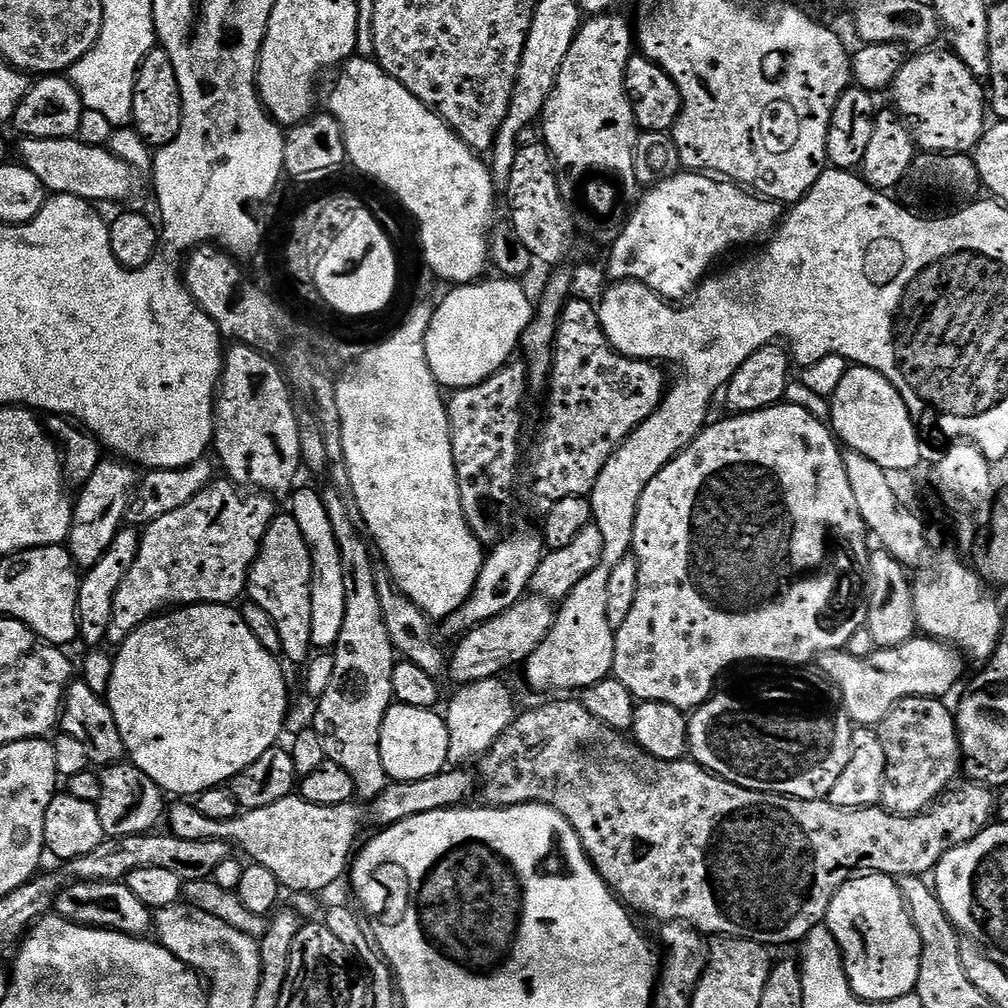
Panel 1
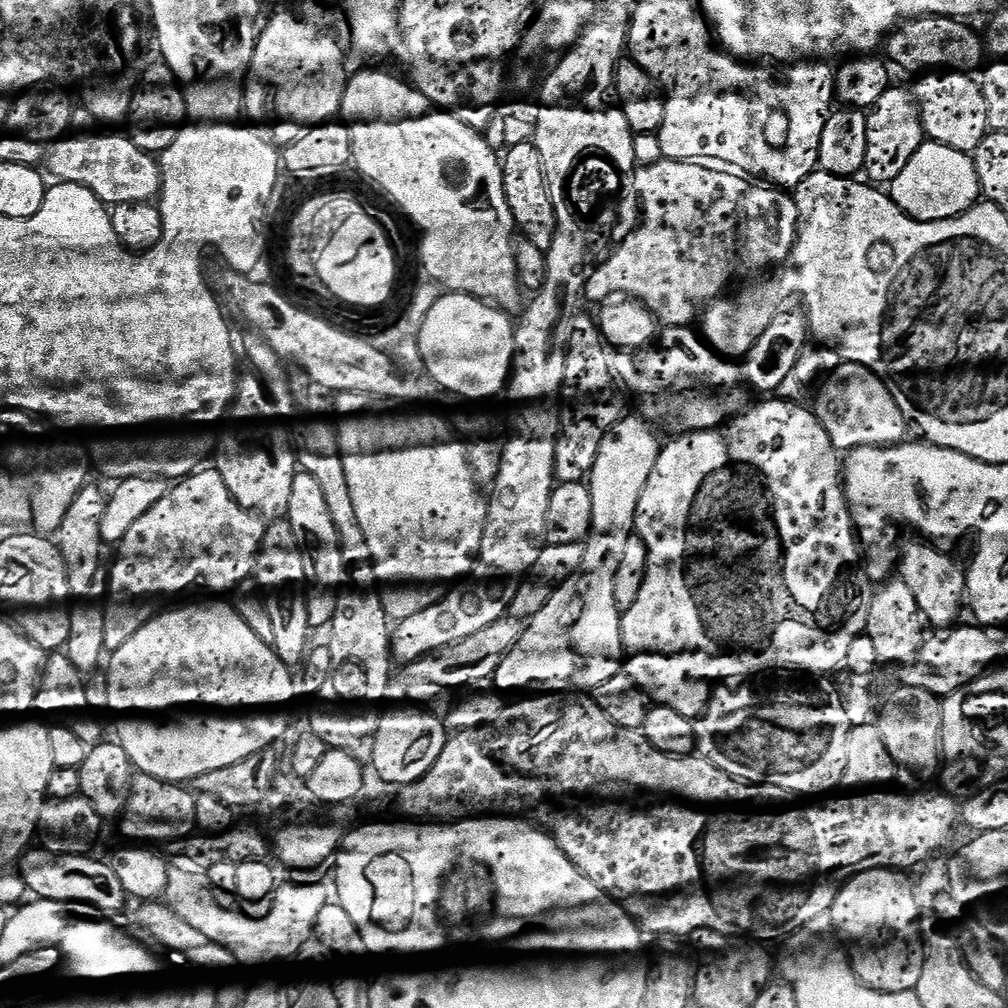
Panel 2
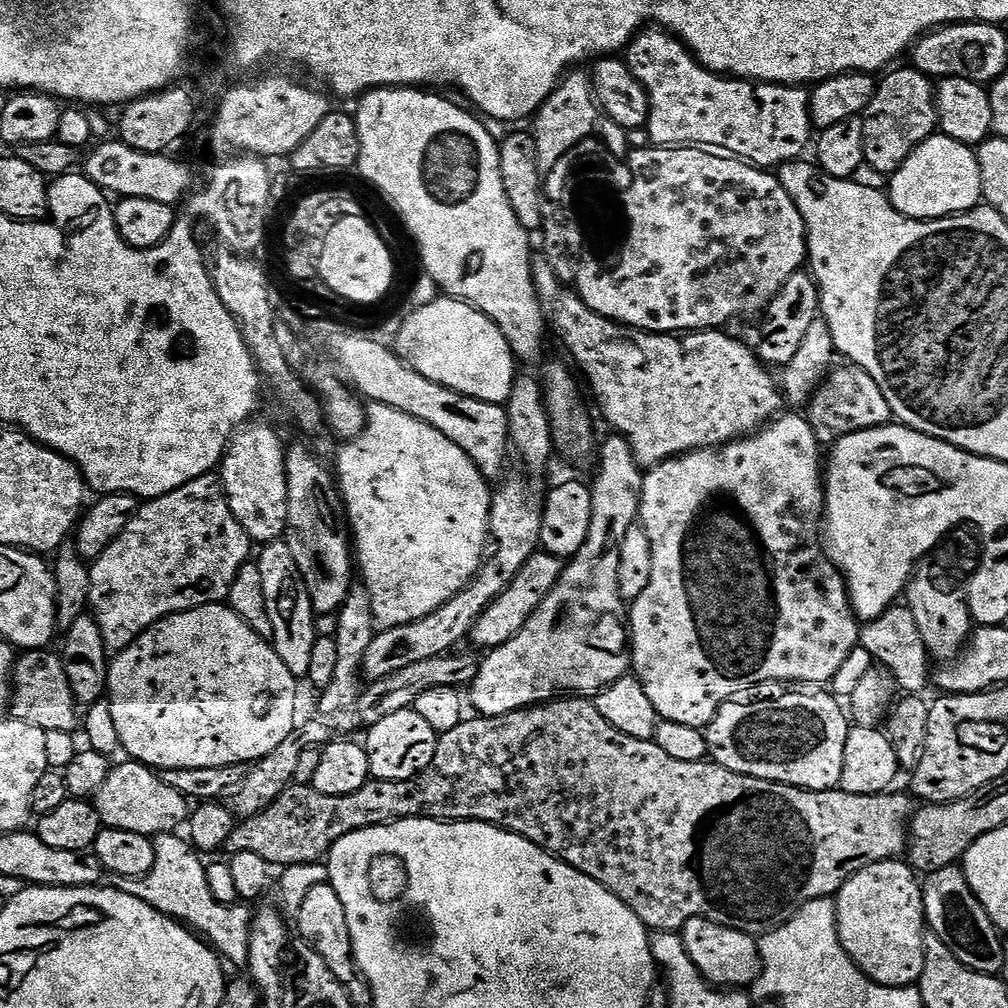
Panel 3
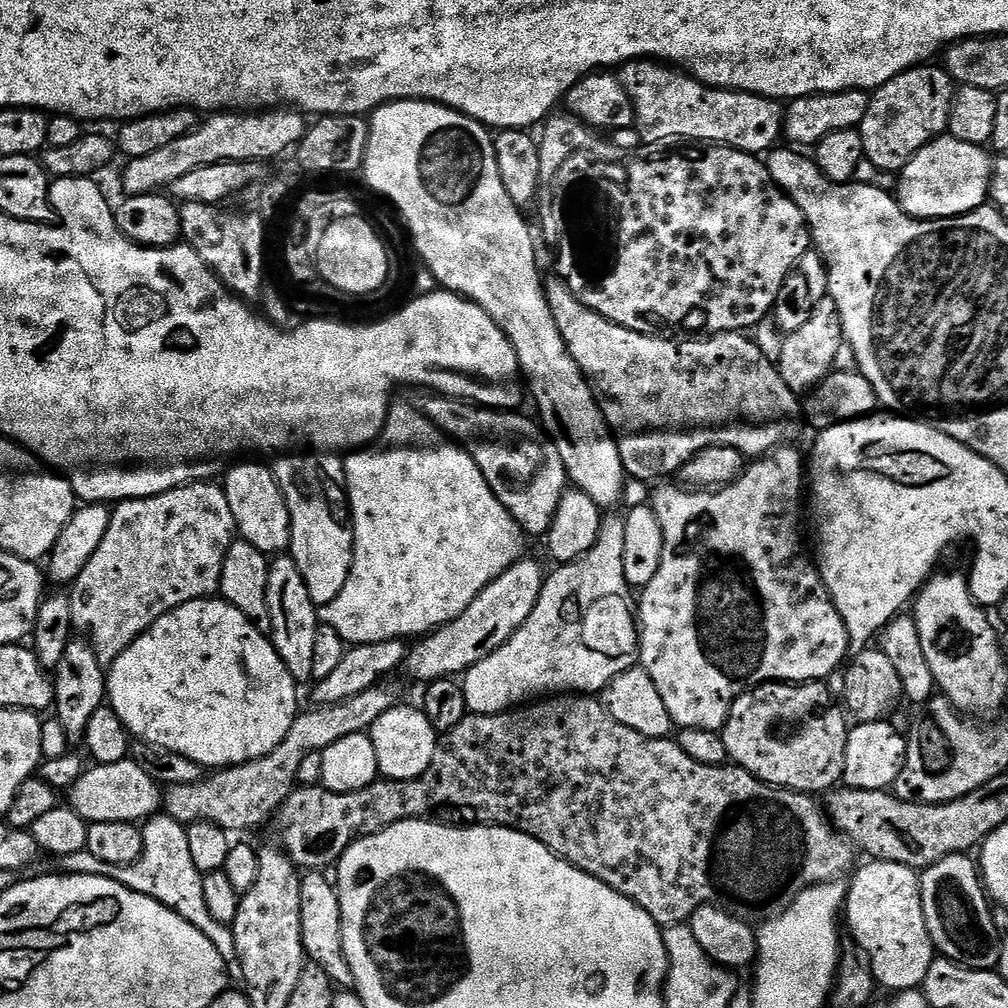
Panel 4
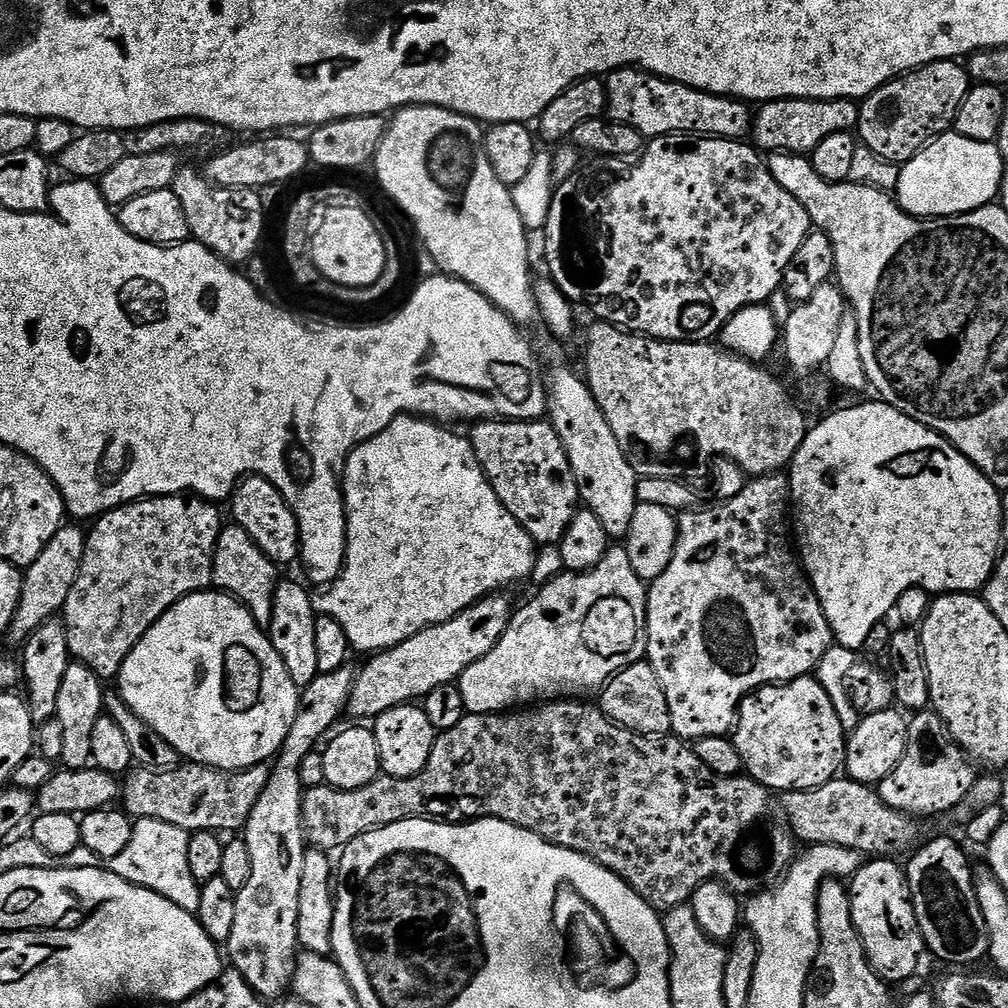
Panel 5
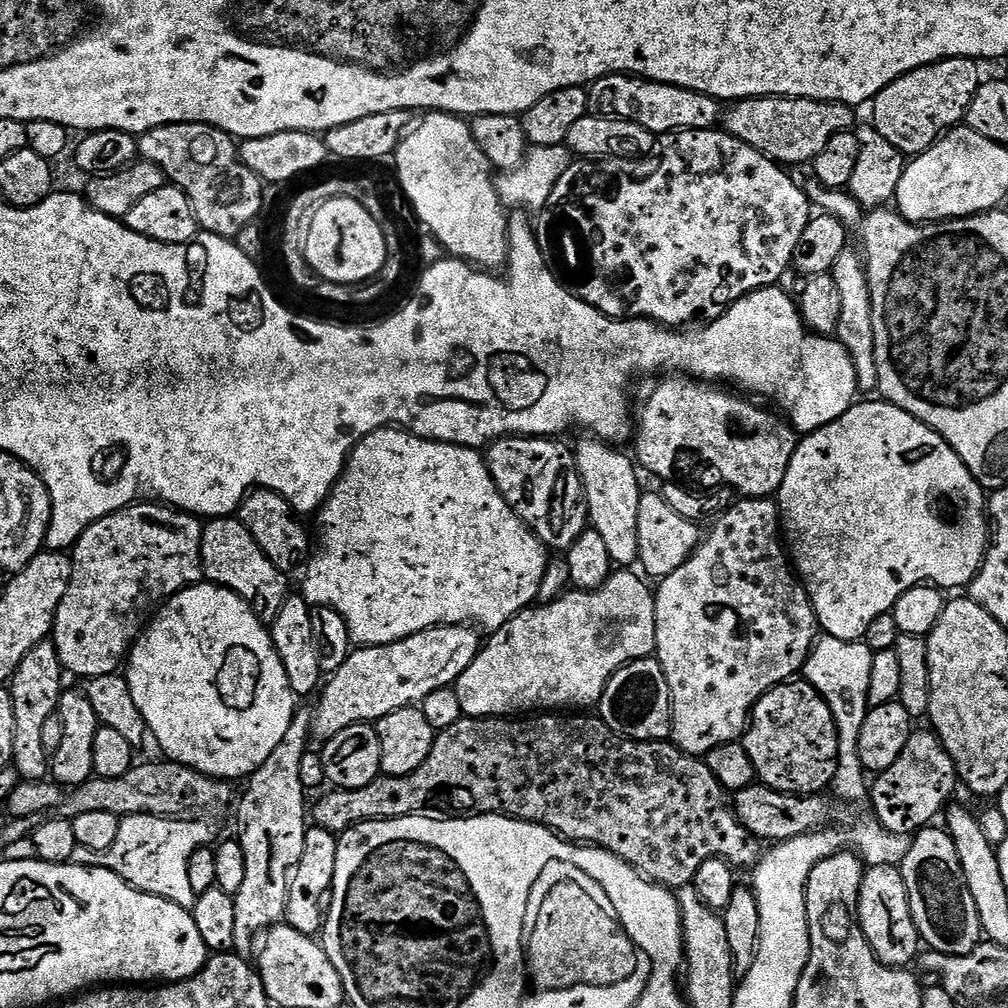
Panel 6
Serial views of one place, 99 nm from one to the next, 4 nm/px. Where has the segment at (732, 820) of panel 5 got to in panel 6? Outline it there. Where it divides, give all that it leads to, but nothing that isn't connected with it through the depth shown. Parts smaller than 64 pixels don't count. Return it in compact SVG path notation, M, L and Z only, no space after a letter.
M532 714L527 718L462 718L458 722L454 722L454 726L450 726L446 730L436 732L436 740L432 744L430 754L426 758L426 762L422 762L422 766L418 766L418 770L414 770L410 774L405 776L385 776L383 774L376 777L374 782L370 782L366 786L361 788L346 788L343 790L328 790L323 793L324 797L317 802L316 805L311 805L310 808L310 820L315 827L324 828L328 832L335 832L337 834L345 832L347 828L351 828L354 824L364 824L367 820L393 820L394 818L406 818L407 816L419 816L424 813L439 813L439 808L453 808L453 813L456 814L491 814L494 816L512 816L515 820L525 820L531 824L541 824L543 828L548 828L550 831L555 832L557 836L563 836L565 840L569 842L575 842L580 846L595 846L597 848L605 848L608 852L613 852L618 858L622 858L629 866L636 869L641 876L644 877L645 881L659 884L669 890L679 890L685 886L691 885L695 881L698 870L702 866L702 862L707 860L722 859L728 861L729 864L735 866L737 869L755 865L759 861L762 855L762 844L761 841L757 840L755 836L750 836L746 830L746 826L742 826L742 822L736 817L733 805L730 803L729 793L725 792L722 785L718 782L718 778L714 778L714 774L710 774L710 770L705 766L703 759L688 756L682 749L677 748L675 744L668 740L628 740L625 736L619 736L614 734L614 730L610 730L610 726L606 726L606 722L600 719L599 715L596 714L568 714L563 720L563 715L560 714Z

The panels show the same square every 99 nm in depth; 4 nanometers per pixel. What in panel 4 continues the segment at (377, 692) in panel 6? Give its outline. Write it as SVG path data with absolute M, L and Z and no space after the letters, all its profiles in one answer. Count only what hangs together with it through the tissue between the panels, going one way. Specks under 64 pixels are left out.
M520 559L497 580L490 582L480 591L478 598L458 614L458 618L417 639L413 648L411 645L406 656L406 669L414 679L431 682L459 677L482 662L482 658L494 654L498 646L506 643L523 626L538 602L538 594L542 594L546 579L545 569L540 569L539 562L528 559Z

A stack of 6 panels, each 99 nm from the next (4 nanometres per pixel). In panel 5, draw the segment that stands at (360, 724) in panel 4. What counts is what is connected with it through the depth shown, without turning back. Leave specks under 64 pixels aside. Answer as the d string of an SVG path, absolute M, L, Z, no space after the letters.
M191 762L181 763L180 767L169 772L152 772L149 768L137 767L123 777L122 808L136 820L170 822L170 826L178 826L189 834L193 832L236 834L250 818L254 802L262 798L262 790L268 781L269 771L268 764L243 768L240 772Z

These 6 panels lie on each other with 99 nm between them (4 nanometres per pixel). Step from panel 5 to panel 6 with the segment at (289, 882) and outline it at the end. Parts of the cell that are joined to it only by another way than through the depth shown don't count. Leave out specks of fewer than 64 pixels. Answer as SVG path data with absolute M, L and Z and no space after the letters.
M297 707L274 754L270 754L270 758L266 758L266 762L262 762L260 769L247 777L243 785L238 839L242 854L246 854L246 878L242 881L242 890L238 890L234 906L234 948L240 954L251 953L260 933L283 921L288 881L302 858L306 831L302 758L310 750L308 740L312 736L312 713L311 707Z

